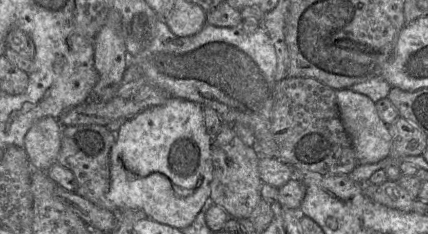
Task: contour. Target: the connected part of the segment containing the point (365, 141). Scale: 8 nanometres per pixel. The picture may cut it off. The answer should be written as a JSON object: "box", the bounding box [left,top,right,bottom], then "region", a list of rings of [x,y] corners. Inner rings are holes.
{"box":[336,89,392,164],"region":[[[350,89],[336,90],[336,97],[341,121],[351,139],[358,163],[372,164],[388,157],[391,153],[392,137],[389,126],[378,114],[376,103],[368,96]]]}

